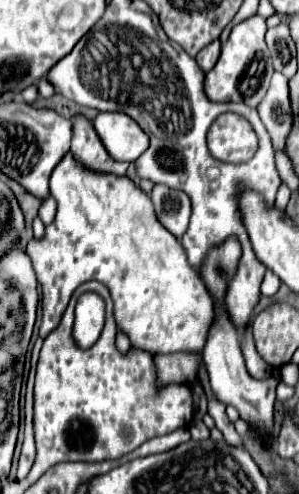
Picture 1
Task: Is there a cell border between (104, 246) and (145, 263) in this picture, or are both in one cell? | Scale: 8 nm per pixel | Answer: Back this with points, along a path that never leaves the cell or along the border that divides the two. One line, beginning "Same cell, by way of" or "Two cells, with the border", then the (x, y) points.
Same cell, by way of (125, 256)

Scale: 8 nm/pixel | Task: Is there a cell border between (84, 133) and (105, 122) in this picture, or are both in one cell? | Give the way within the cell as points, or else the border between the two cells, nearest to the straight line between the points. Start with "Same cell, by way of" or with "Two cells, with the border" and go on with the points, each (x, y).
Two cells, with the border (93, 121), (94, 129), (96, 129), (102, 143), (110, 152), (110, 157), (113, 157), (116, 161), (125, 161), (129, 164)

